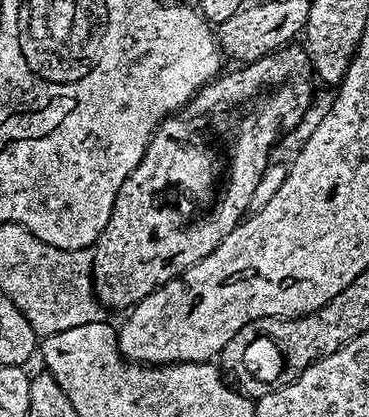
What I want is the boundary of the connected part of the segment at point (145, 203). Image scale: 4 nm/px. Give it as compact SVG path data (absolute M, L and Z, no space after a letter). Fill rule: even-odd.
M297 44L287 45L259 60L244 63L240 68L233 68L237 70L231 71L230 74L222 73L213 81L208 82L206 86L201 87L194 94L192 100L181 107L176 114L169 115L157 125L156 130L149 137L149 143L139 160L139 164L135 164L131 176L127 176L127 180L123 180L123 188L119 188L119 192L115 196L115 204L111 208L107 228L103 228L103 232L97 237L97 241L92 247L93 292L102 307L109 309L110 306L113 310L125 312L137 306L148 294L155 292L163 284L170 282L172 278L179 277L187 268L191 268L191 264L203 260L203 256L211 253L243 221L247 211L254 205L253 197L257 194L257 185L260 184L261 177L264 176L265 169L269 166L269 153L272 152L277 137L280 136L281 130L293 130L304 120L305 113L309 110L309 101L313 98L313 86L315 87L313 63L309 60L308 49L301 47L300 50L299 47L300 45Z

